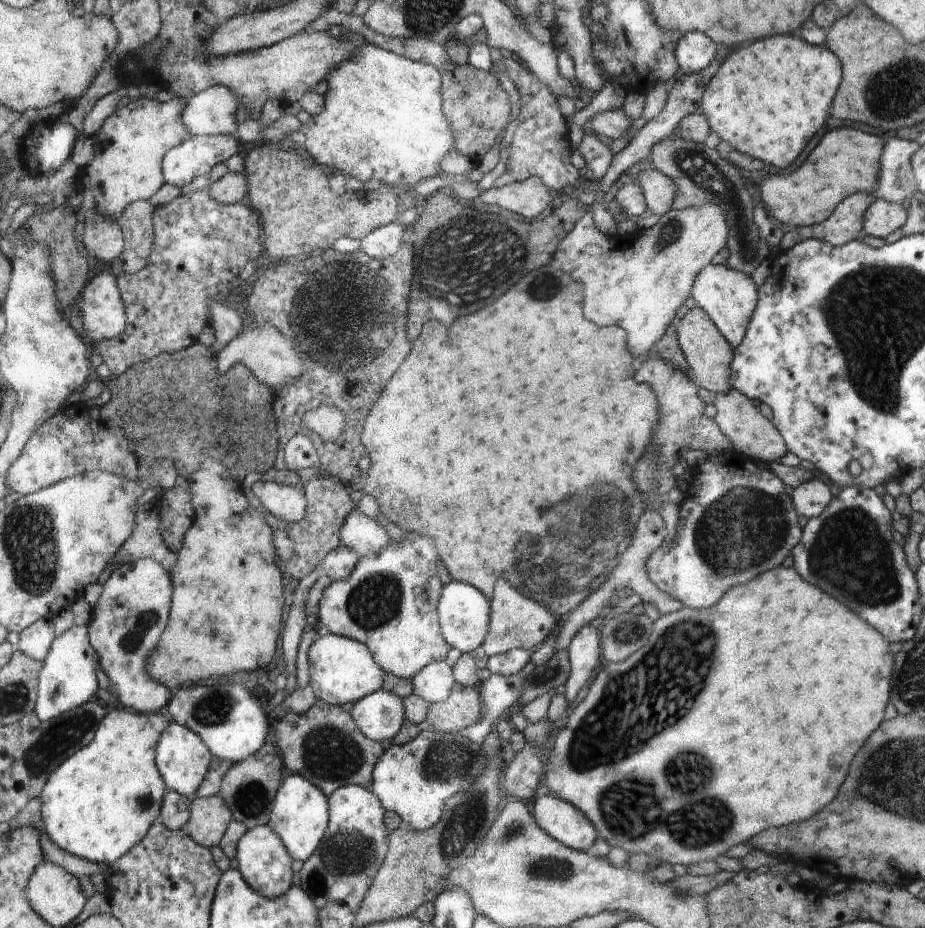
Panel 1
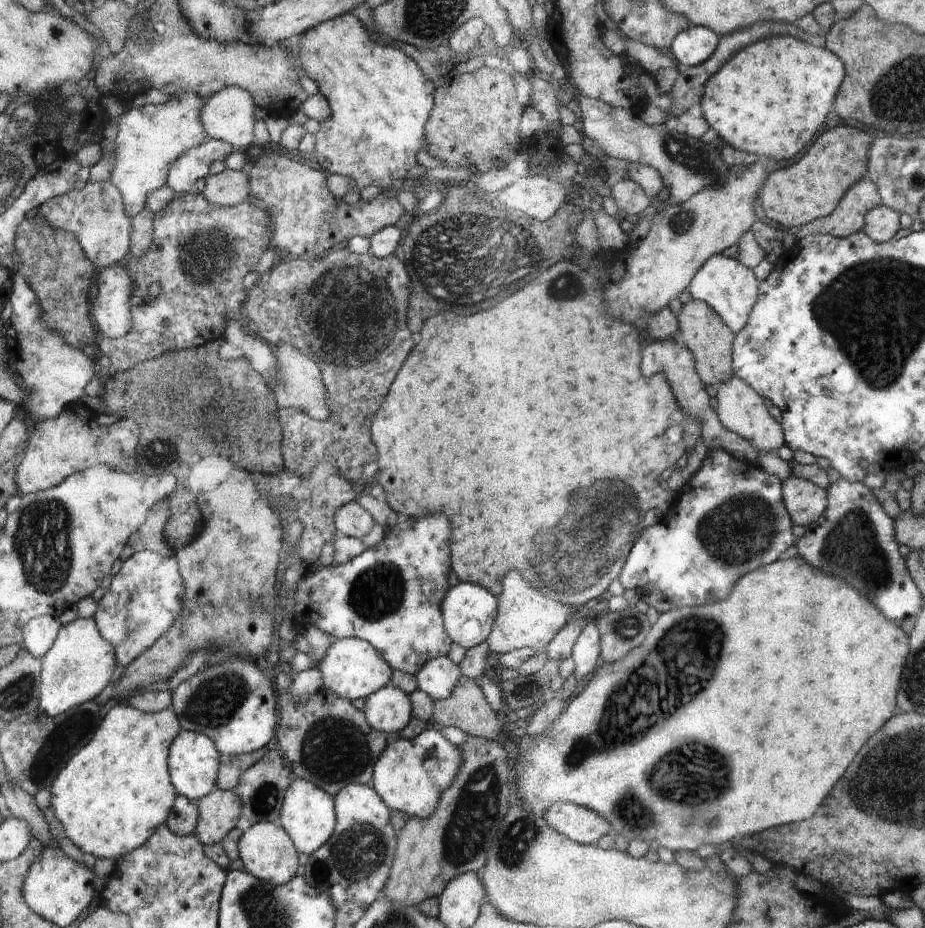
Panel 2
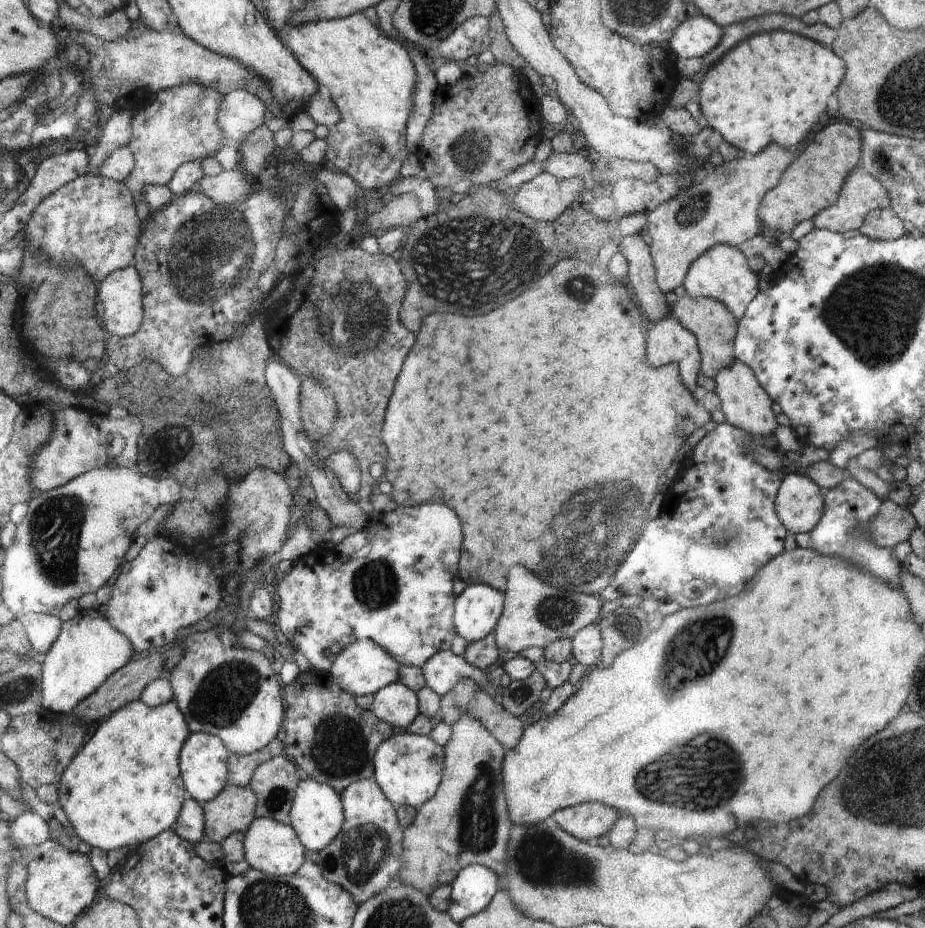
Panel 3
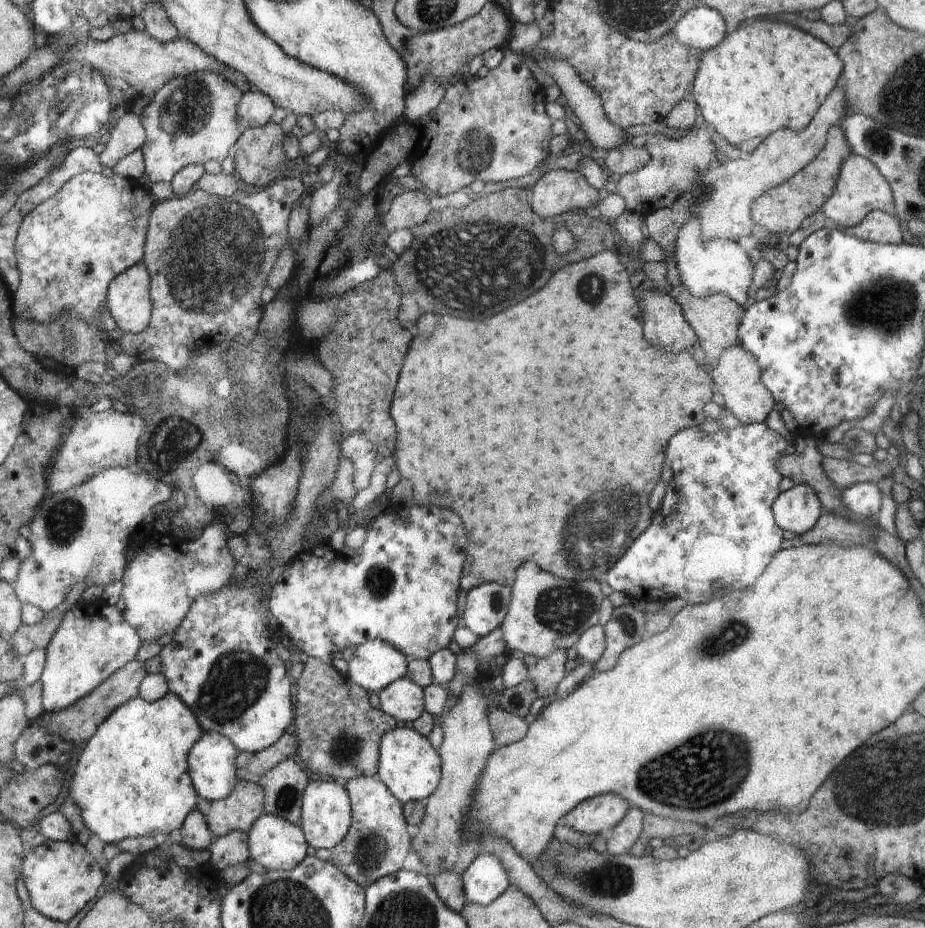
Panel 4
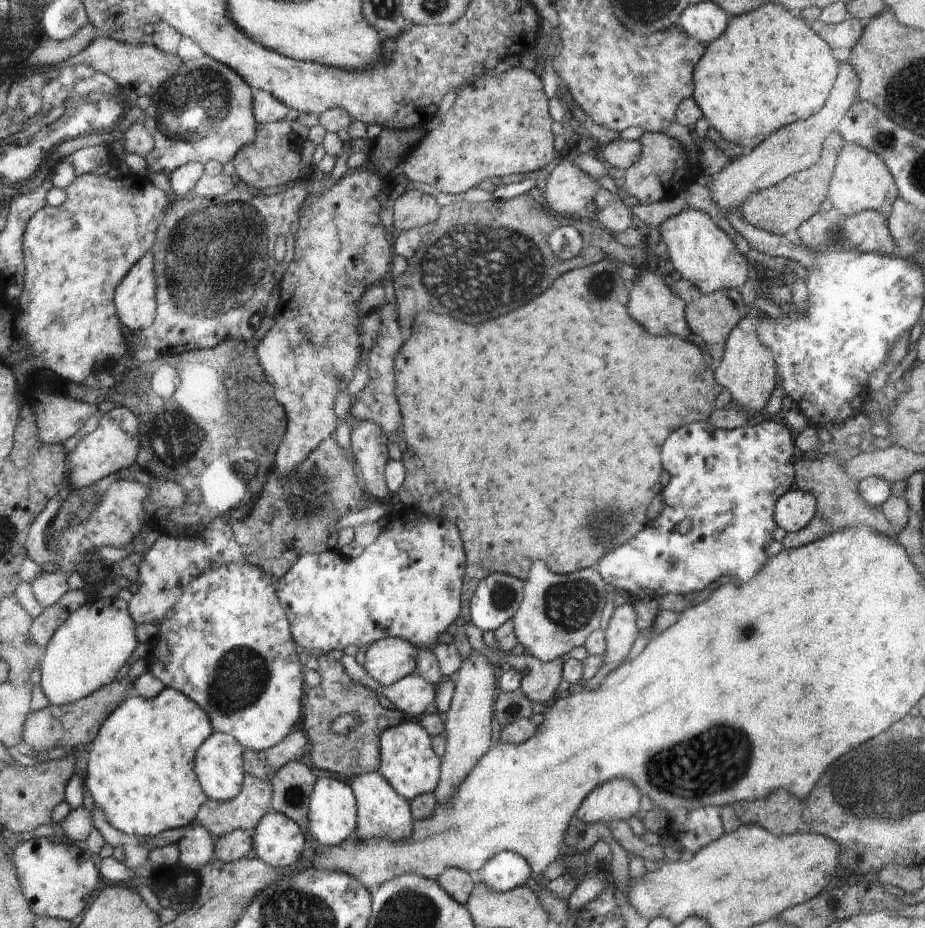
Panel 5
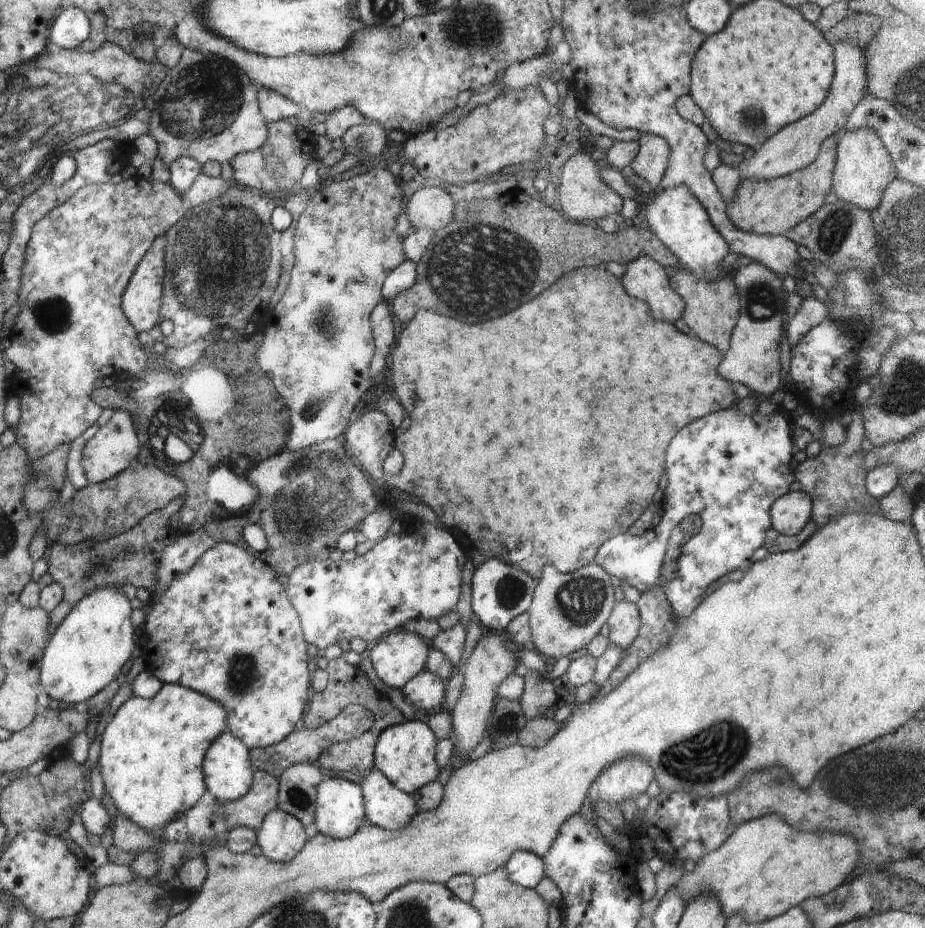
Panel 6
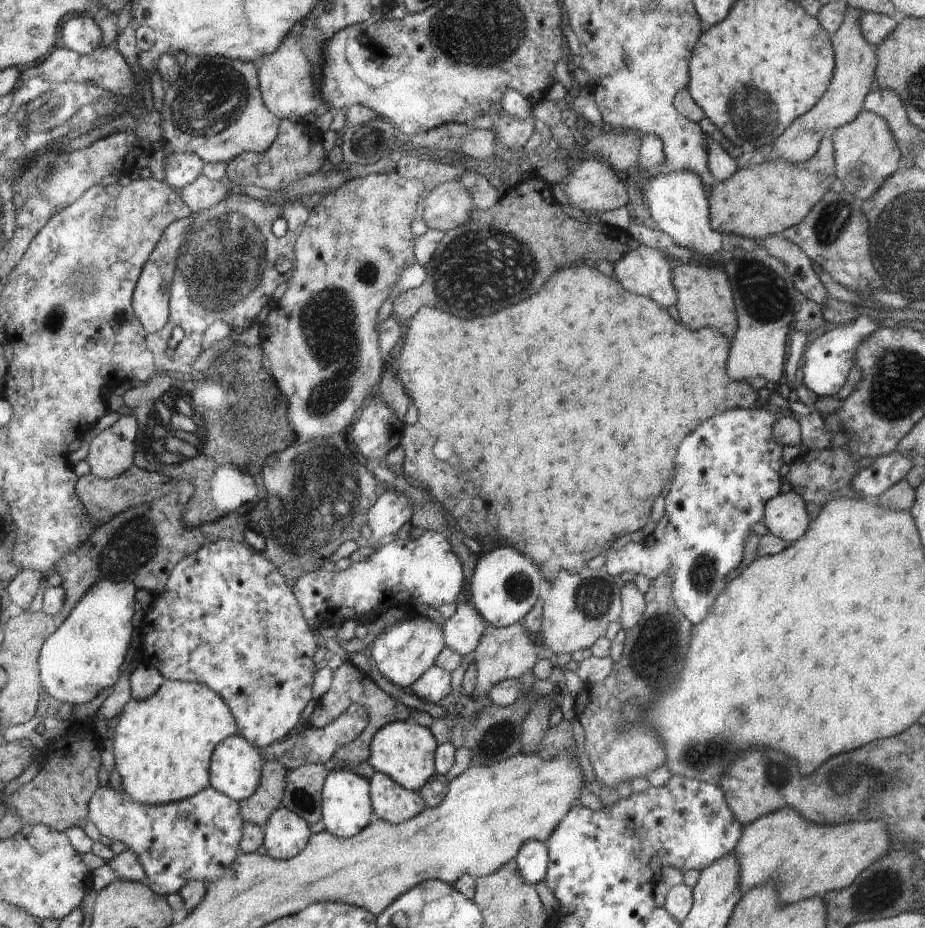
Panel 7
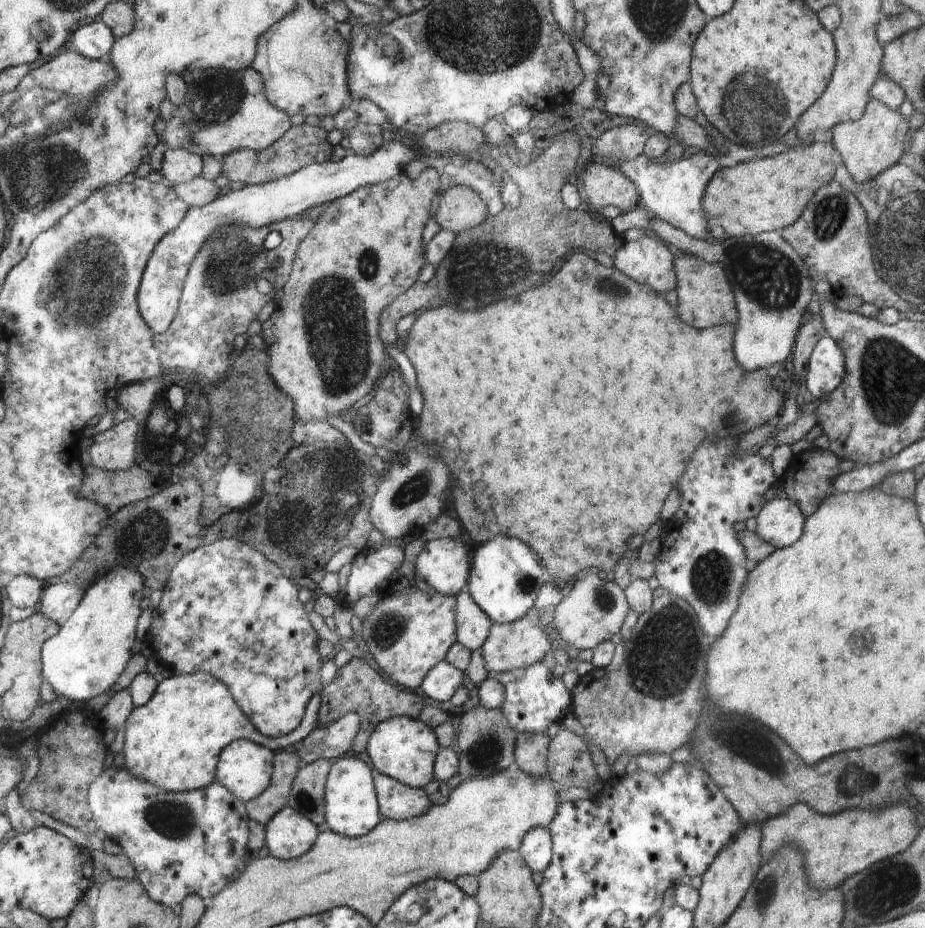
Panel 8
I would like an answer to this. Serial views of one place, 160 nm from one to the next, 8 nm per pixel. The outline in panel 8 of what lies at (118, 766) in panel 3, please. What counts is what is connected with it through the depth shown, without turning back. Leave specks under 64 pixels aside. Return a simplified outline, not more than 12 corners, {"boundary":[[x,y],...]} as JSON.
{"boundary":[[206,671],[175,674],[125,724],[125,767],[166,792],[205,789],[238,739],[286,750],[321,719],[264,736]]}

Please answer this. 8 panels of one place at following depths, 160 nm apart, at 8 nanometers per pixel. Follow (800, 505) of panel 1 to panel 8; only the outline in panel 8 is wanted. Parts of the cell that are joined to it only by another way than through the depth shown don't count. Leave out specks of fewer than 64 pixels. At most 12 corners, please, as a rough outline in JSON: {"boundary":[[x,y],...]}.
{"boundary":[[769,497],[756,516],[756,534],[776,550],[803,535],[800,507]]}

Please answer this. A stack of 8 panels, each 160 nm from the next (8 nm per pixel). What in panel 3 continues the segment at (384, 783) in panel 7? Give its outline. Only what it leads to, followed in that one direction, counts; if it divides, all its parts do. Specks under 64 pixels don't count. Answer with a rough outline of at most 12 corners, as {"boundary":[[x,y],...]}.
{"boundary":[[373,779],[341,794],[342,832],[318,852],[358,905],[403,867],[403,829]]}

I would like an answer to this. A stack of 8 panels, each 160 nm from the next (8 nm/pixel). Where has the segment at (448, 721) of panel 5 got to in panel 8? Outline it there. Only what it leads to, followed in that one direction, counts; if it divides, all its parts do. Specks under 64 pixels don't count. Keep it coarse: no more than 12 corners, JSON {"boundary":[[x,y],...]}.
{"boundary":[[537,610],[493,623],[481,646],[490,678],[534,665],[550,642]]}

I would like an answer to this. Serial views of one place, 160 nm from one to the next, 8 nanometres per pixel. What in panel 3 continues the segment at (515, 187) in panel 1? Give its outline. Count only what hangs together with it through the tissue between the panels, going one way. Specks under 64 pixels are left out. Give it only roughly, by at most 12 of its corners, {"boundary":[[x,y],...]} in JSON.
{"boundary":[[542,173],[511,193],[536,221],[557,221],[584,182]]}

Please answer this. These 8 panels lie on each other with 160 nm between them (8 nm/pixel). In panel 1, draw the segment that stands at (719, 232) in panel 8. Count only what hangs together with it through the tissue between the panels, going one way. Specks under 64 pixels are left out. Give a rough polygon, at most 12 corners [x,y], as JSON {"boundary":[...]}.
{"boundary":[[830,130],[794,172],[763,178],[766,211],[824,222],[874,191],[885,141]]}

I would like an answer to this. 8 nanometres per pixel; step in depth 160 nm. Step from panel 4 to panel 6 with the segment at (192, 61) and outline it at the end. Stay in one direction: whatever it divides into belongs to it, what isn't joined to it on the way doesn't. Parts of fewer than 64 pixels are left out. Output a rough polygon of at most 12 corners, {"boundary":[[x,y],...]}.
{"boundary":[[107,40],[94,52],[54,47],[28,72],[31,88],[91,74],[122,85],[131,116],[168,68]]}

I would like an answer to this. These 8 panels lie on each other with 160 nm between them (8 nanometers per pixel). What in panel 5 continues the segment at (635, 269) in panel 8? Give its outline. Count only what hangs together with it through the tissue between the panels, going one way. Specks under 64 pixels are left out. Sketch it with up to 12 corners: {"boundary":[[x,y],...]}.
{"boundary":[[654,271],[631,284],[632,316],[656,336],[690,334],[686,303]]}

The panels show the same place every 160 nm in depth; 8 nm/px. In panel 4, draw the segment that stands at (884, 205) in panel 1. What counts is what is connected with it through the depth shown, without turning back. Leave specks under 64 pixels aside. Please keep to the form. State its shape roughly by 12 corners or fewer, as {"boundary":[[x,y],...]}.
{"boundary":[[871,210],[855,227],[842,230],[873,243],[904,240],[898,218]]}

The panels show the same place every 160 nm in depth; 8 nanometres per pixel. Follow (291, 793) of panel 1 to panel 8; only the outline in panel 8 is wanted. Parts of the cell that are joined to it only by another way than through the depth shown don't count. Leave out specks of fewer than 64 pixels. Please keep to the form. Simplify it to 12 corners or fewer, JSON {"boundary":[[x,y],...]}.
{"boundary":[[357,755],[327,778],[332,832],[363,837],[382,820],[375,778]]}

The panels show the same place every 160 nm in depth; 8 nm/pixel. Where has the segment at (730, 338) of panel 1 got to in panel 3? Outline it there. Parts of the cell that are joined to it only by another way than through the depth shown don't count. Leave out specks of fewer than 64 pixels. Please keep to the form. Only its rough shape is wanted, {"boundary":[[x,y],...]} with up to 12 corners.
{"boundary":[[712,246],[691,266],[691,298],[722,302],[739,321],[760,276],[738,247]]}

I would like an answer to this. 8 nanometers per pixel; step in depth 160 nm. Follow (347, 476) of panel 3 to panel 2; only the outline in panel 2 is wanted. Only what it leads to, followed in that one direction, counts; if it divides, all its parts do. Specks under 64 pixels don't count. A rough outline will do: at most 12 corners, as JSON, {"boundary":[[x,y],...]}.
{"boundary":[[331,462],[310,476],[256,476],[263,494],[298,500],[299,555],[309,567],[356,498]]}

